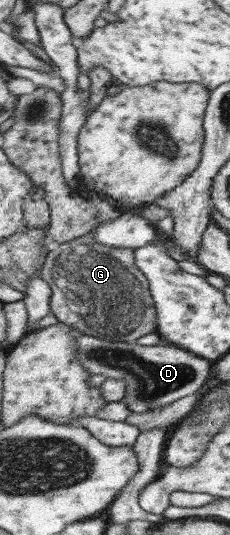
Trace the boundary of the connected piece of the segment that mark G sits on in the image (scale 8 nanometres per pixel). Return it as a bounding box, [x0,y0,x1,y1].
[40,231,156,342]

